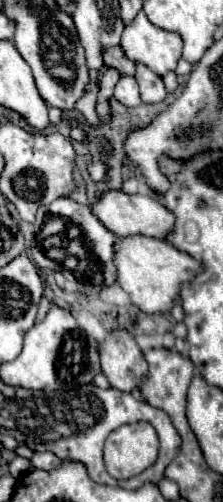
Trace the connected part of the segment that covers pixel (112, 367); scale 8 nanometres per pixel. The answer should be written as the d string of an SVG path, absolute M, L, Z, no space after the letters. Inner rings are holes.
M111 330L107 340L99 344L99 358L109 384L121 392L137 388L137 382L147 374L141 350L127 330Z

